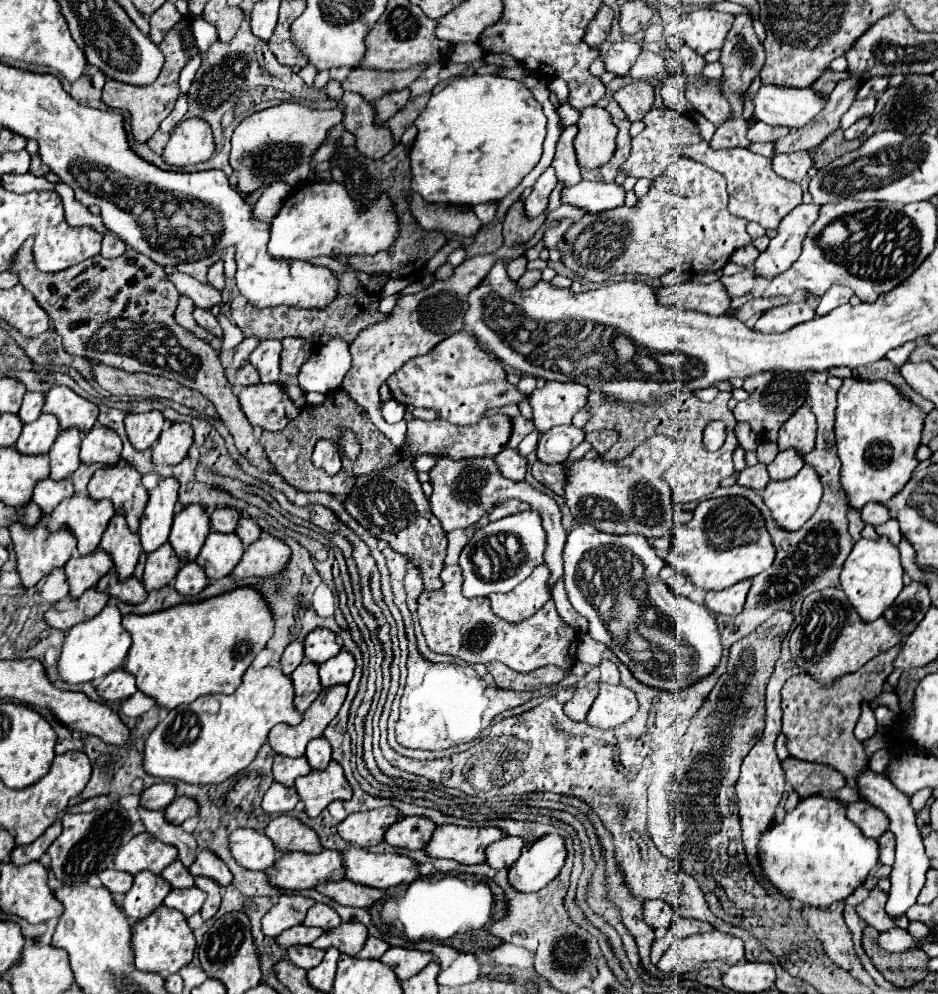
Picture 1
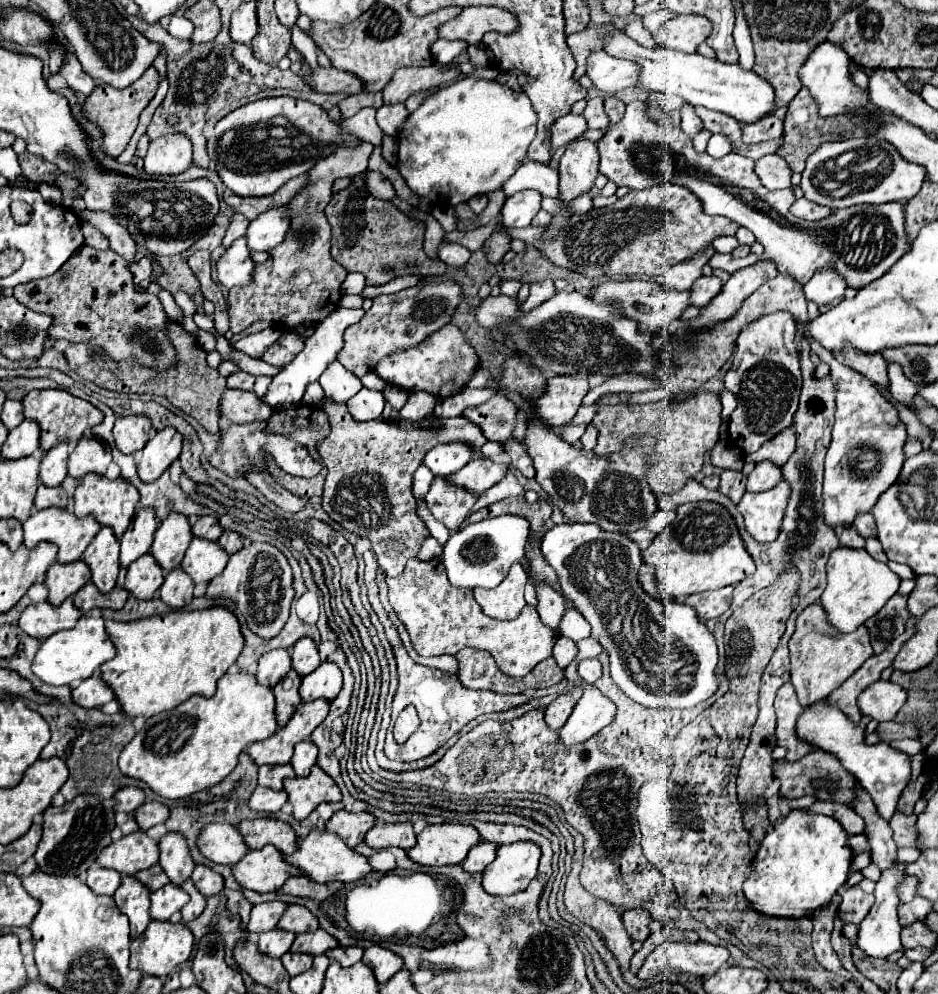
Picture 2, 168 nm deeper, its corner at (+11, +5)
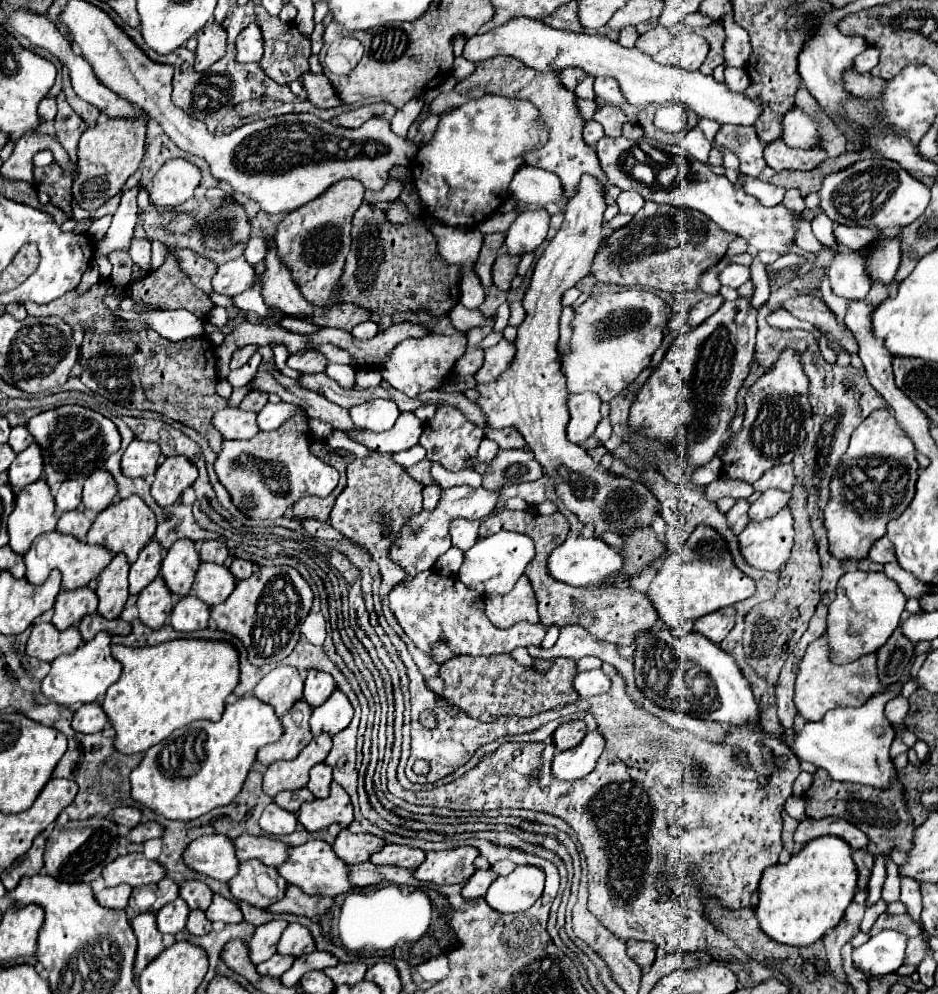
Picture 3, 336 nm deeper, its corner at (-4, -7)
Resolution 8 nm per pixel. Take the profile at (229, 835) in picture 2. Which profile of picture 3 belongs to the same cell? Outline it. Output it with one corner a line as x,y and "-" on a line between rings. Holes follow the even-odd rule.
203,835
187,845
183,851
183,863
201,875
217,881
231,881
237,875
239,861
235,859
235,847
225,835

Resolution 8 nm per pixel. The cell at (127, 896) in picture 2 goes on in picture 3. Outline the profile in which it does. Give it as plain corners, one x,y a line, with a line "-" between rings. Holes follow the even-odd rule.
143,913
133,919
133,931
137,935
137,957
135,957
135,969
133,975
139,977
139,973
165,949
161,941
161,933
155,927
155,913

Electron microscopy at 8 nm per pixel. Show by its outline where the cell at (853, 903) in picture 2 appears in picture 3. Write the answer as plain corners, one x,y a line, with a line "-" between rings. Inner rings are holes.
883,913
883,915
875,921
875,925
873,925
873,929
871,929
869,935
881,933
881,931
885,931
885,929
895,929
895,931
899,931
899,933
905,933
907,937
915,937
915,935
921,933
921,929
911,921
909,915
887,915
887,913

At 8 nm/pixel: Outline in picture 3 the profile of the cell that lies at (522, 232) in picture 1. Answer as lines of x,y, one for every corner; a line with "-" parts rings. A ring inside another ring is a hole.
499,255
495,265
493,265
493,285
501,291
509,291
509,285
511,285
511,279
515,277
517,273
517,265
519,265
519,259
521,257
509,257
509,255

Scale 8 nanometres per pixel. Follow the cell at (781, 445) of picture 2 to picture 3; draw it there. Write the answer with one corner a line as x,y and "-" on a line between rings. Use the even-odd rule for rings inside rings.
779,465
779,467
773,467
771,471
767,471
759,481
753,483
755,491
763,493
767,489
781,489
781,491
791,491
793,489
793,481
795,481
795,475
793,475
793,465

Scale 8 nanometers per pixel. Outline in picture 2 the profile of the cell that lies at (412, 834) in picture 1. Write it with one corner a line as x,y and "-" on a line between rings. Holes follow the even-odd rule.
384,823
376,825
366,833
364,843
368,847
402,847
410,849
416,843
416,835
412,831
412,823

